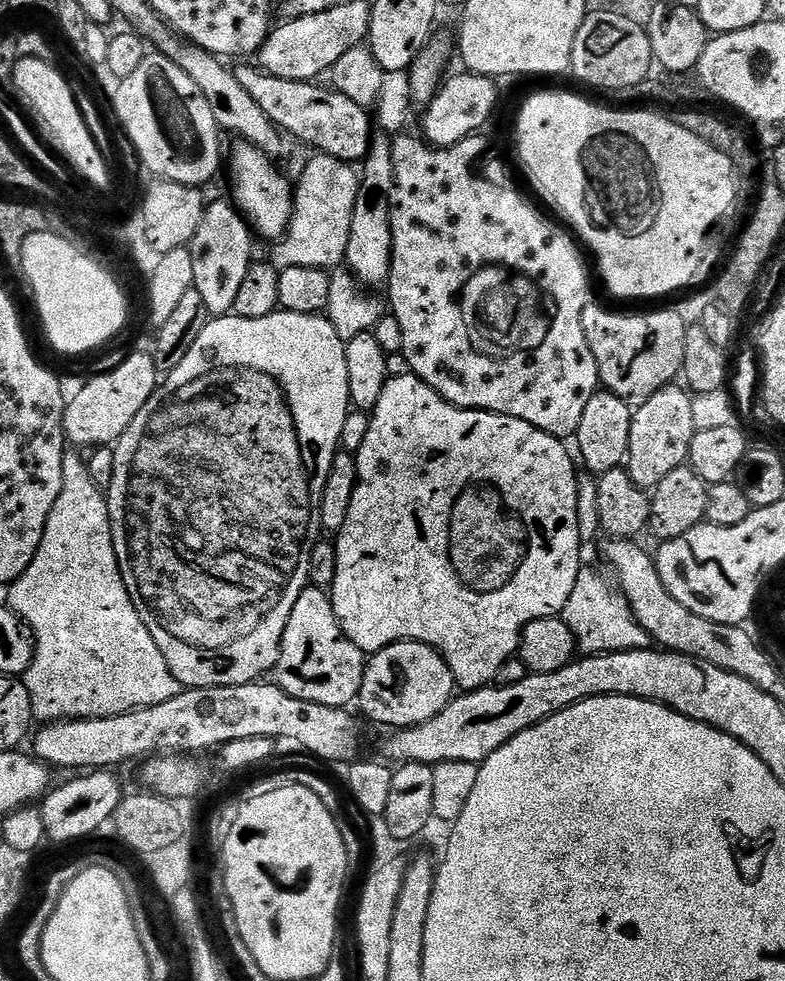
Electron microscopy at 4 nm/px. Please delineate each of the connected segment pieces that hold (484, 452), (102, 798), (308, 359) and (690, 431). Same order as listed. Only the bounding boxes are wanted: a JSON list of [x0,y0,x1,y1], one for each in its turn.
[[330,376,582,692],[39,770,126,844],[106,310,350,688],[626,382,698,490]]

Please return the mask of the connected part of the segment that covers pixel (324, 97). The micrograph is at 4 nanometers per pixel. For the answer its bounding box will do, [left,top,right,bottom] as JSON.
[234,63,374,162]

